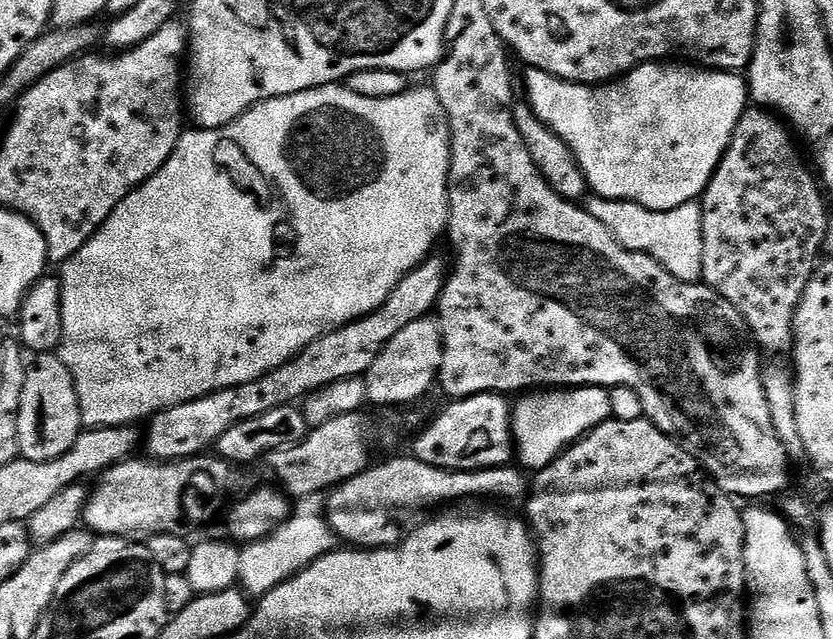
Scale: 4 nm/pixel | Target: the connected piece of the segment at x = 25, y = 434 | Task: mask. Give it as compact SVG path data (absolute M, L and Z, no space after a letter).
M44 354L36 365L27 369L28 377L24 383L22 406L20 407L20 454L23 459L34 462L57 460L76 445L85 427L84 415L80 409L80 399L74 378L59 355Z

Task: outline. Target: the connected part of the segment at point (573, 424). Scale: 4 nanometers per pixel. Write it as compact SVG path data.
M557 388L536 390L515 401L512 409L512 435L518 460L525 469L539 470L554 462L576 441L604 424L612 416L610 391L606 388Z

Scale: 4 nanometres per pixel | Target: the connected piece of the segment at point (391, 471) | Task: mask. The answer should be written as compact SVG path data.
M411 454L378 464L344 481L331 493L333 496L326 503L328 525L332 531L343 543L344 540L348 543L345 545L360 550L390 548L399 544L402 539L400 527L415 512L424 512L435 504L452 504L455 500L472 500L475 496L523 501L530 488L529 481L524 481L525 473L516 466L483 468L477 472L451 472L430 466Z

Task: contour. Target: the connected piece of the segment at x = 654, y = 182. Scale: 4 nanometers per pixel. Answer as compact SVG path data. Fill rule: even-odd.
M688 62L640 64L633 68L631 72L626 72L623 76L611 82L595 86L574 84L571 80L563 80L546 70L538 70L537 68L528 68L525 73L524 88L528 91L528 97L526 97L528 107L534 110L534 114L538 114L538 118L542 122L546 122L546 126L550 130L554 130L554 134L558 134L558 138L562 138L562 142L566 142L566 146L570 146L570 150L574 150L574 154L588 179L589 189L597 197L605 200L629 200L631 204L640 204L643 208L649 208L655 212L669 212L683 204L699 201L703 197L704 191L707 190L708 184L712 181L712 176L716 173L716 167L720 164L720 160L730 146L740 119L750 104L750 93L743 75L701 68Z

